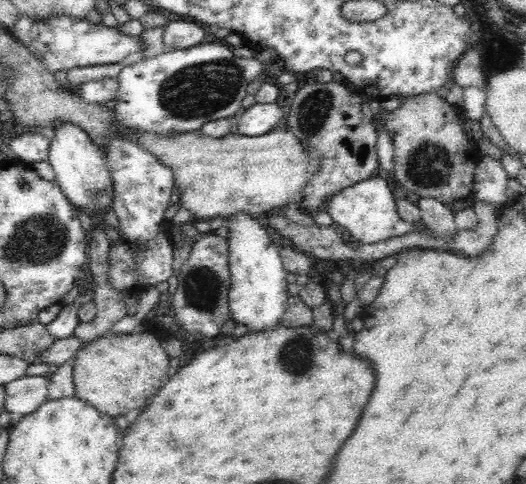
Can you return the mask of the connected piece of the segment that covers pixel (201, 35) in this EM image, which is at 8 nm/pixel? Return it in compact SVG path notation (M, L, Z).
M194 20L169 21L164 28L163 41L166 49L186 49L202 44L208 30Z

